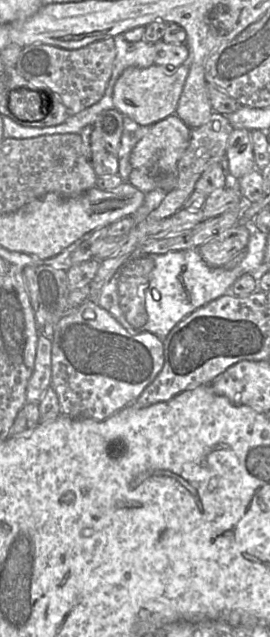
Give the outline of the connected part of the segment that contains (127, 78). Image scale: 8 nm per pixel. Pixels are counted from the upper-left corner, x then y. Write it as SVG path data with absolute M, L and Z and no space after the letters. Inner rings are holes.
M190 57L174 72L169 72L165 67L157 64L153 64L148 68L126 68L113 86L114 108L141 126L152 125L176 114L189 67Z

